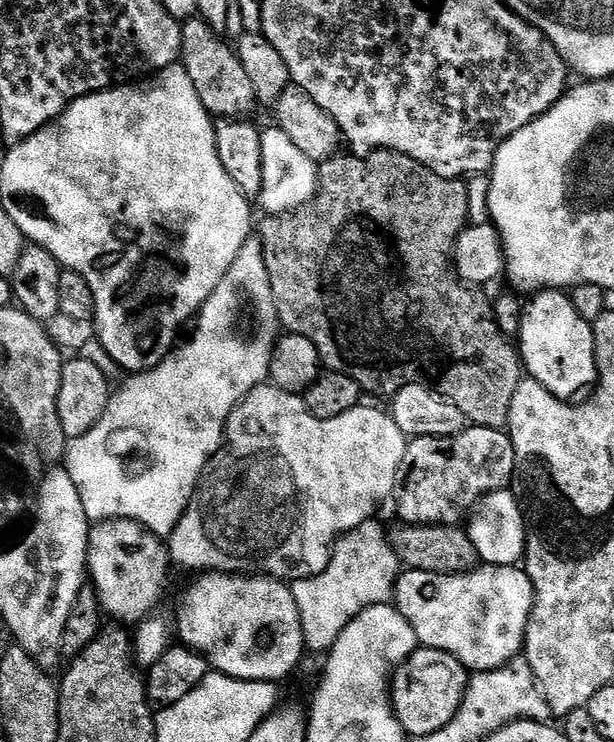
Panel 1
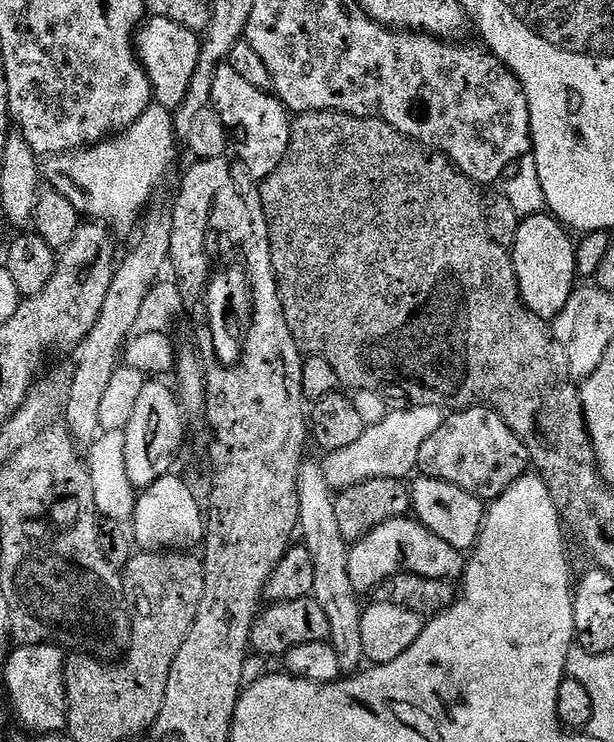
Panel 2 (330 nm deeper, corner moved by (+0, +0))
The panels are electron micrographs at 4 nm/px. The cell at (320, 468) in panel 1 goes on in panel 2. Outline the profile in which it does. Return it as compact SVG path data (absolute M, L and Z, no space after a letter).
M422 406L405 407L405 412L389 411L384 421L372 427L365 427L362 438L358 442L346 446L346 450L327 453L322 460L324 477L333 490L343 490L361 484L374 478L394 478L399 480L407 477L408 471L413 471L418 462L418 450L422 450L422 442L442 426L446 419L443 408Z

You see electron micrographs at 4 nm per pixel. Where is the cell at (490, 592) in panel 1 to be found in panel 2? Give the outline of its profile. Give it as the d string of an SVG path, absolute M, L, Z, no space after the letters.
M408 516L382 522L382 526L370 530L370 534L355 541L348 550L350 583L357 594L375 593L379 584L386 582L391 576L397 576L399 572L455 581L463 577L465 563L466 556L461 549L450 546L450 542L442 542L438 534L431 532L419 520Z

